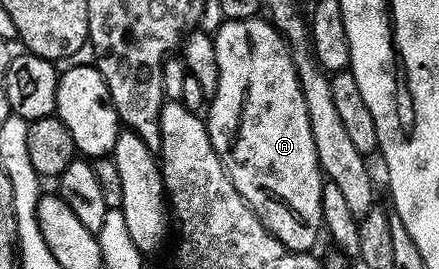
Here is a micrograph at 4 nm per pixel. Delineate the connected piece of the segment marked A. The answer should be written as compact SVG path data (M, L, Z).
M261 16L243 21L223 20L218 32L213 34L218 86L216 95L209 98L204 113L206 129L216 155L222 161L226 174L232 179L236 191L254 210L264 227L284 247L293 253L308 253L322 233L322 186L324 174L318 165L316 143L312 143L312 127L308 107L304 103L294 59L283 36Z

